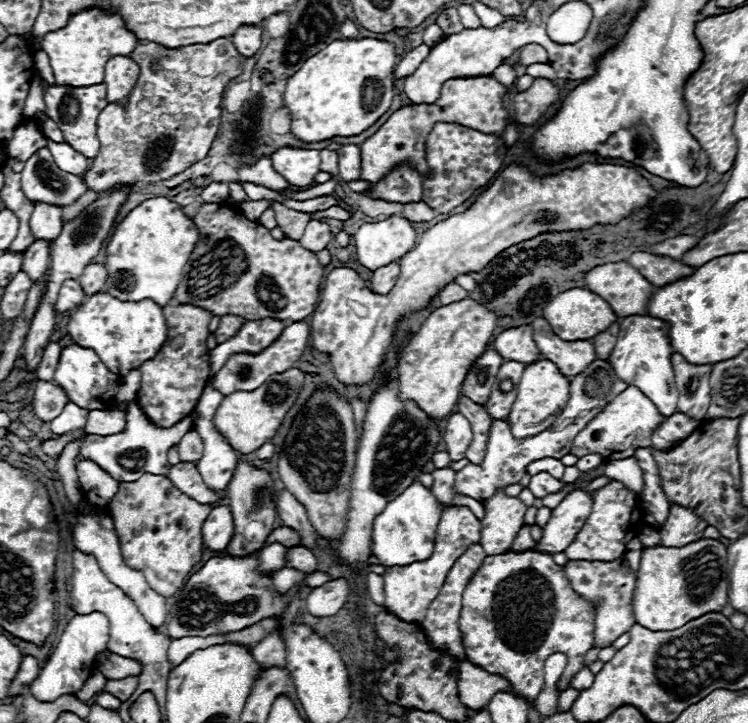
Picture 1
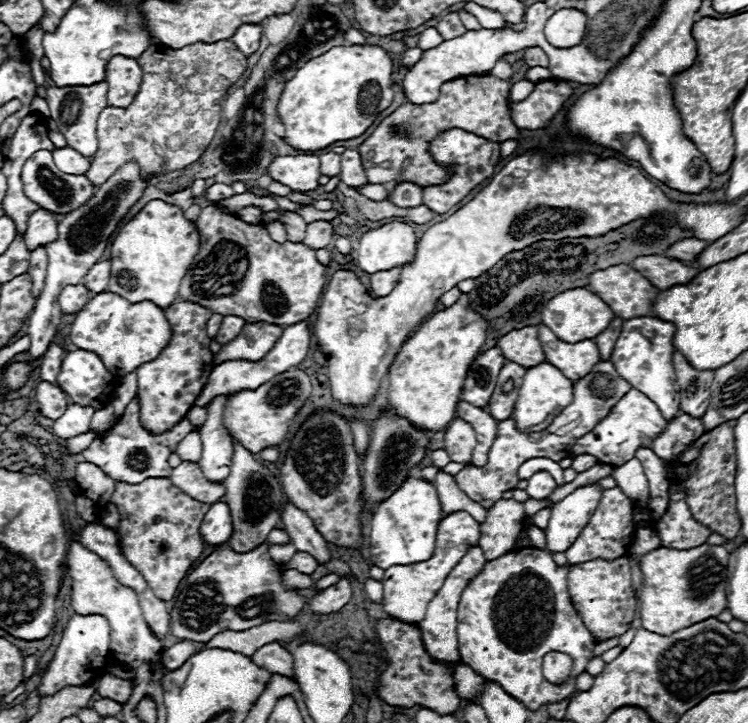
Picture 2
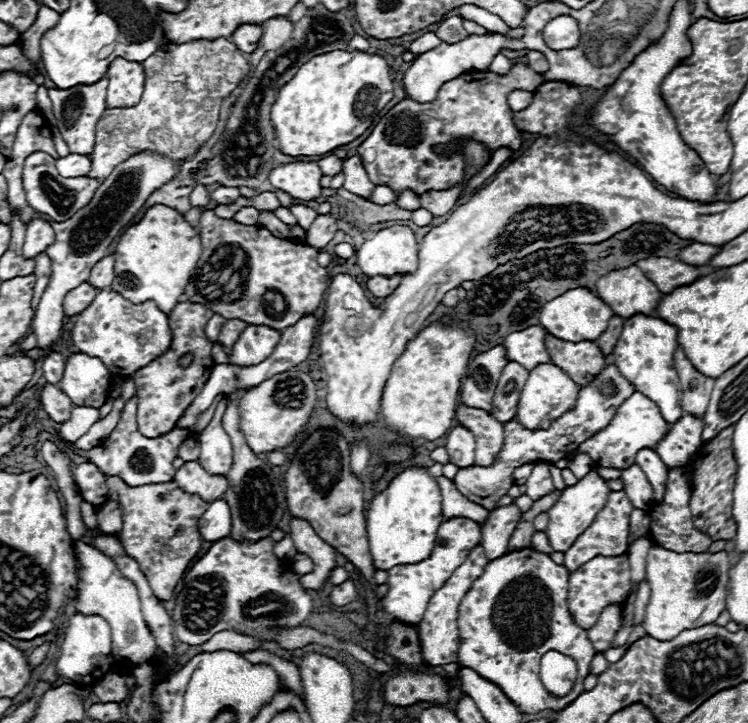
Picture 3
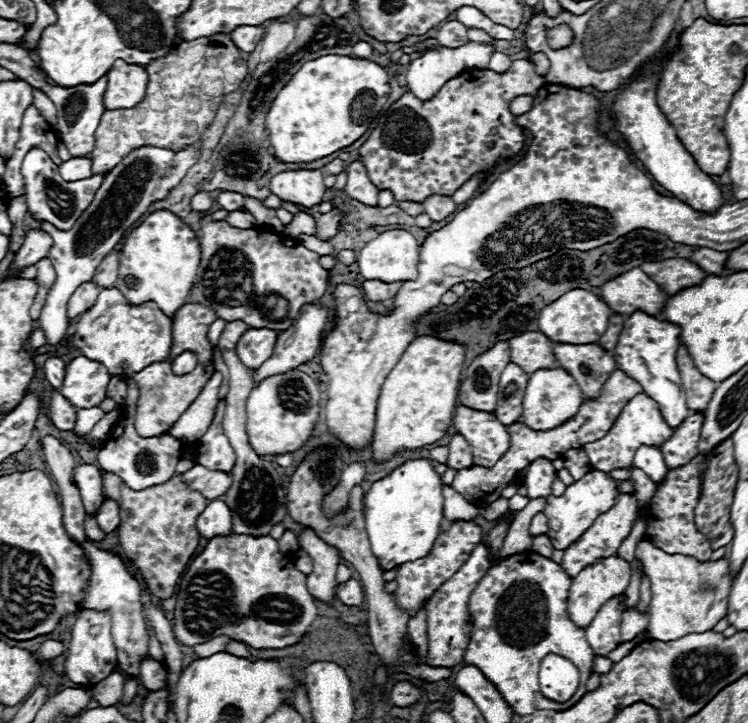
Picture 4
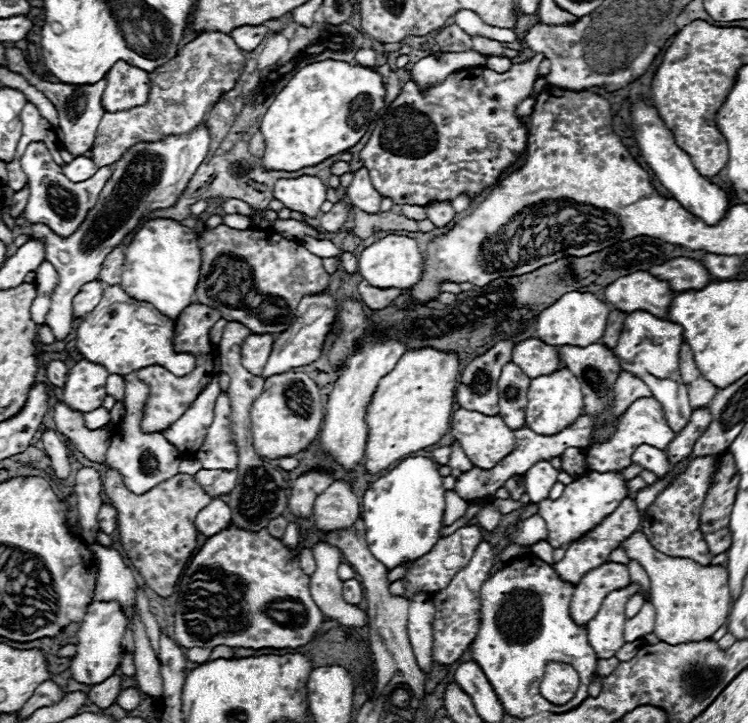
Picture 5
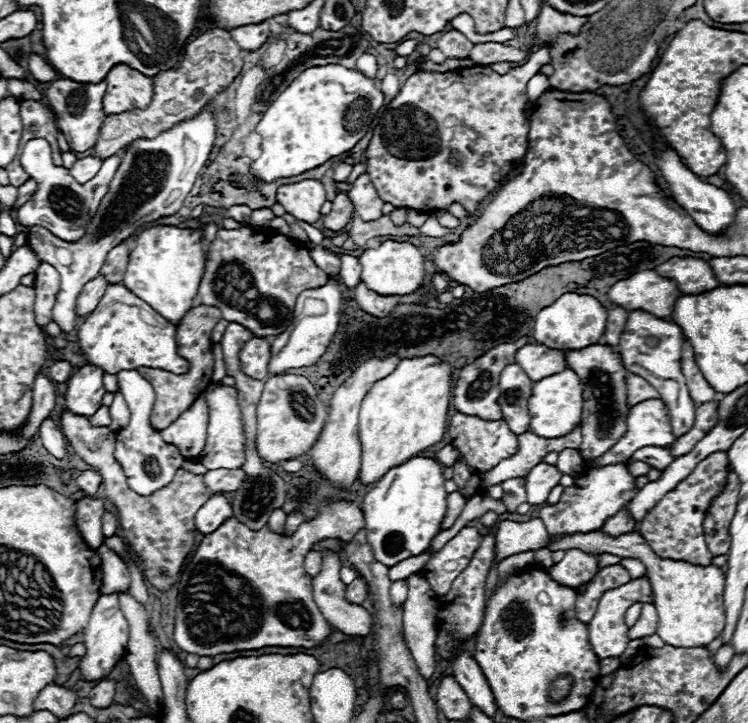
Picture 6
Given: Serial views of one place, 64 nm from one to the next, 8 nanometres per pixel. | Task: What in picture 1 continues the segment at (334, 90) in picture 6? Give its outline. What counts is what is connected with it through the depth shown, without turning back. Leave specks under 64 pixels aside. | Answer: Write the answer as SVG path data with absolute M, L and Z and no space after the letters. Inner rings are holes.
M334 40L322 52L306 60L286 84L284 106L292 114L290 130L304 142L320 142L332 136L356 136L364 132L392 104L396 60L396 46L386 40Z

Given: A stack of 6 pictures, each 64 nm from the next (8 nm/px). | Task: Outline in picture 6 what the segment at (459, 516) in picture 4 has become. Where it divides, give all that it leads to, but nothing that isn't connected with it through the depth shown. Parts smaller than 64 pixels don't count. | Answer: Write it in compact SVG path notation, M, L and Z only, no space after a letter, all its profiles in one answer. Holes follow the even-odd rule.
M452 492L452 494L448 494L446 502L448 502L448 508L446 508L446 520L442 520L442 530L450 528L450 526L456 522L456 518L458 518L458 516L462 514L462 510L464 510L466 498L464 498L462 494L458 494L458 492Z

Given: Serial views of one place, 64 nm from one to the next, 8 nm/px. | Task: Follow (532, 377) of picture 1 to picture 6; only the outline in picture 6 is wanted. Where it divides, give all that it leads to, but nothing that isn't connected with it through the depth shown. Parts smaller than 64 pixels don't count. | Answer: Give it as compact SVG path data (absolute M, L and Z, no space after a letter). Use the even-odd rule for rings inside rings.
M568 368L534 382L530 396L530 430L544 438L558 438L562 434L572 432L580 424L584 404L582 392L582 380Z

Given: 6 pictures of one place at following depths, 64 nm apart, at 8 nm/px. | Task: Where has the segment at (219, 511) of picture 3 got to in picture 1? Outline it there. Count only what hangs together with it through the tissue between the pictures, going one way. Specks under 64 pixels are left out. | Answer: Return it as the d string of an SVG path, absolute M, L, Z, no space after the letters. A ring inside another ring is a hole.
M214 506L202 526L204 546L214 552L224 552L234 534L234 520L230 506Z

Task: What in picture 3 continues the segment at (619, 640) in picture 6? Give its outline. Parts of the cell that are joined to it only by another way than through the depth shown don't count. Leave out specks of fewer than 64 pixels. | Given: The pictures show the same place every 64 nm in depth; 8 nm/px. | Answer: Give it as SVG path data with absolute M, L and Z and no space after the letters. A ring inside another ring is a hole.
M608 606L602 612L598 624L588 630L588 636L590 636L596 652L604 652L610 648L610 640L616 636L616 632L620 628L618 620L620 620L620 610L616 606Z

